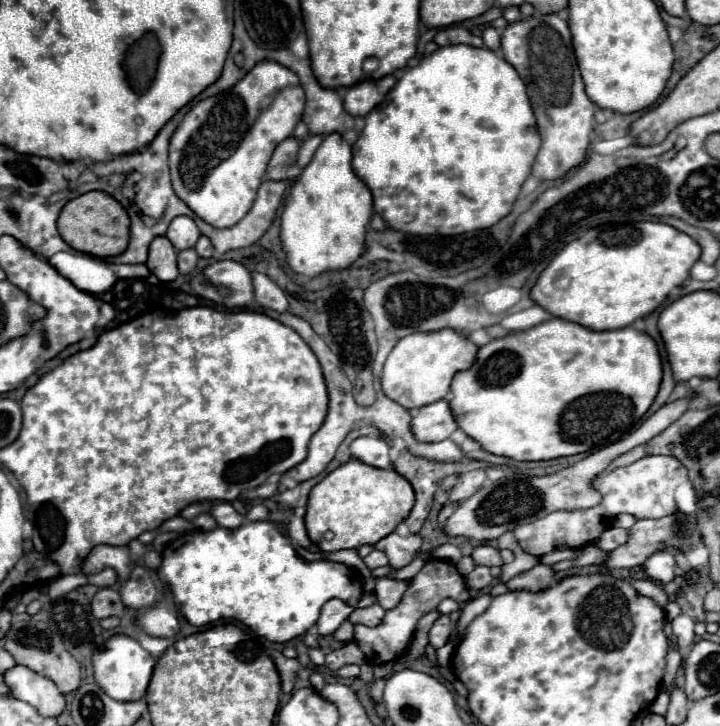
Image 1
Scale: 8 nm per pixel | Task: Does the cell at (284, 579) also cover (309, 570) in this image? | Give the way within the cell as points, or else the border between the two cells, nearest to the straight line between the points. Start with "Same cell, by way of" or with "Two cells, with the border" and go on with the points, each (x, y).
Same cell, by way of (297, 572)

